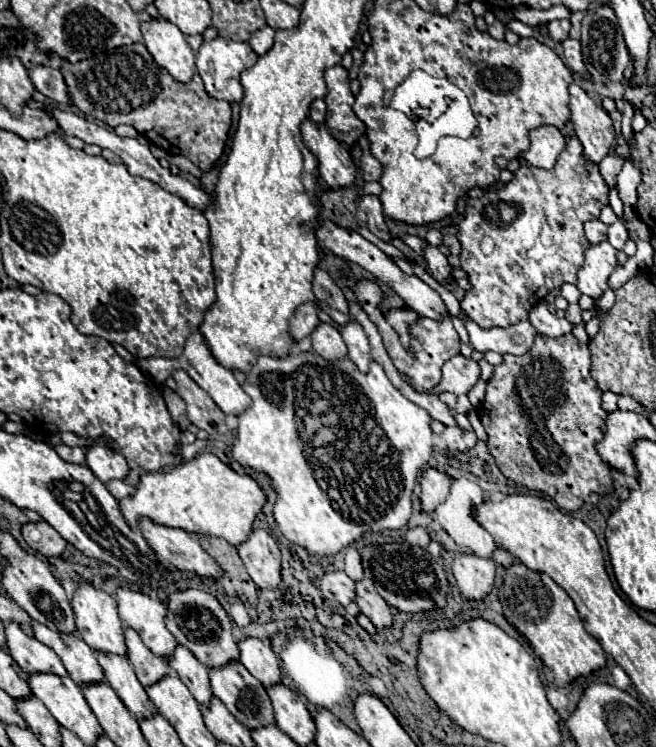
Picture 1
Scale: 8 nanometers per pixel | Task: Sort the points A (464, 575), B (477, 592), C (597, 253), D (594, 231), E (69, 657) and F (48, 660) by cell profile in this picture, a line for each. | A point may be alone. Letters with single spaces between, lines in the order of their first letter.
A B
C
D
E
F

